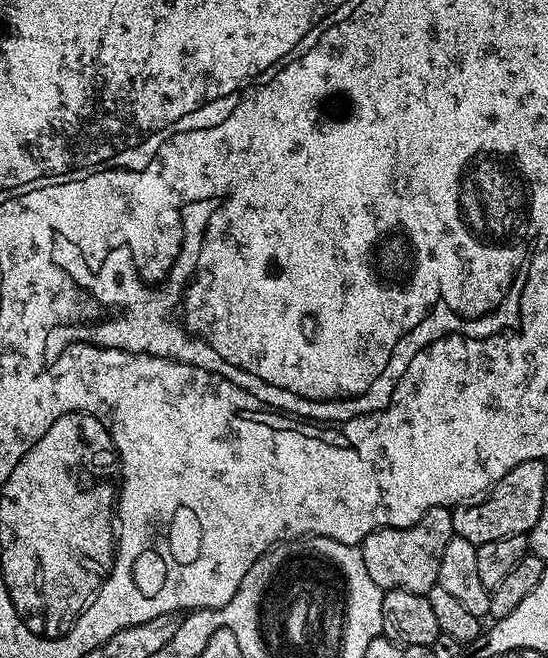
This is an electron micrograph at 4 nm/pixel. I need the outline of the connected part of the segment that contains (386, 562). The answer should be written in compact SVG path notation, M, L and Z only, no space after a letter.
M432 508L427 514L417 522L405 528L377 528L371 532L363 544L359 545L362 554L362 562L366 562L366 570L370 573L370 578L379 588L385 590L390 588L401 588L421 594L431 593L431 588L437 587L440 579L440 567L446 554L446 548L450 546L455 533L454 522L452 521L452 512L448 508Z

